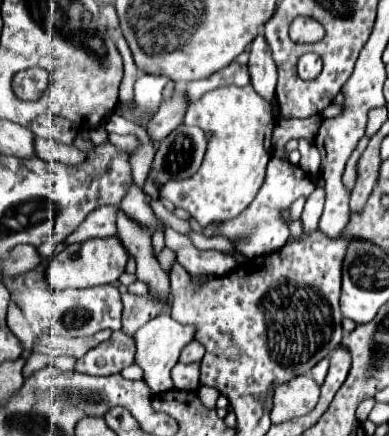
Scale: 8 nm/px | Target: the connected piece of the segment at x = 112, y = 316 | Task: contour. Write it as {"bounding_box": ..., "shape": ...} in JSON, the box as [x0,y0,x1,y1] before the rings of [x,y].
{"bounding_box":[17,286,121,336],"shape":[[[95,286],[85,290],[61,290],[51,292],[43,288],[25,288],[21,300],[17,302],[27,320],[39,332],[53,332],[59,336],[93,336],[99,330],[119,330],[121,328],[121,294],[115,286]]]}

